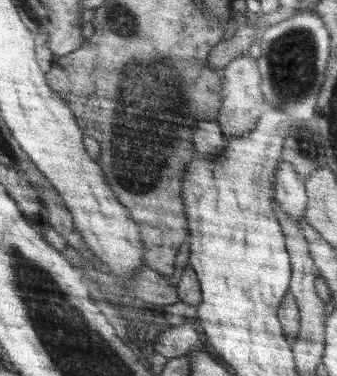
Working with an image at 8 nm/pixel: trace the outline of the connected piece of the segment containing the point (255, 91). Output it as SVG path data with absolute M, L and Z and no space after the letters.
M249 51L234 57L221 70L221 74L223 75L223 83L221 84L223 100L216 121L221 126L221 132L225 140L228 141L232 138L240 138L240 136L250 134L268 106L260 90L261 78L257 60Z

